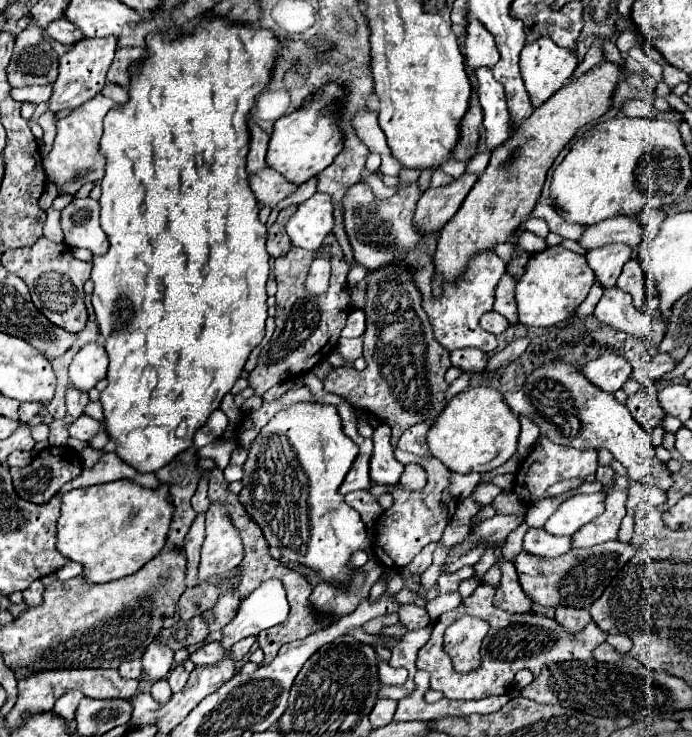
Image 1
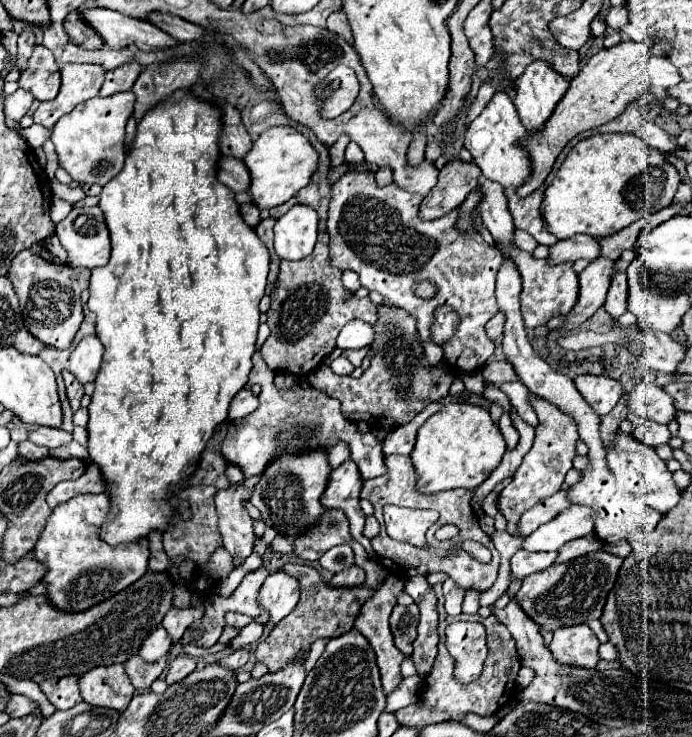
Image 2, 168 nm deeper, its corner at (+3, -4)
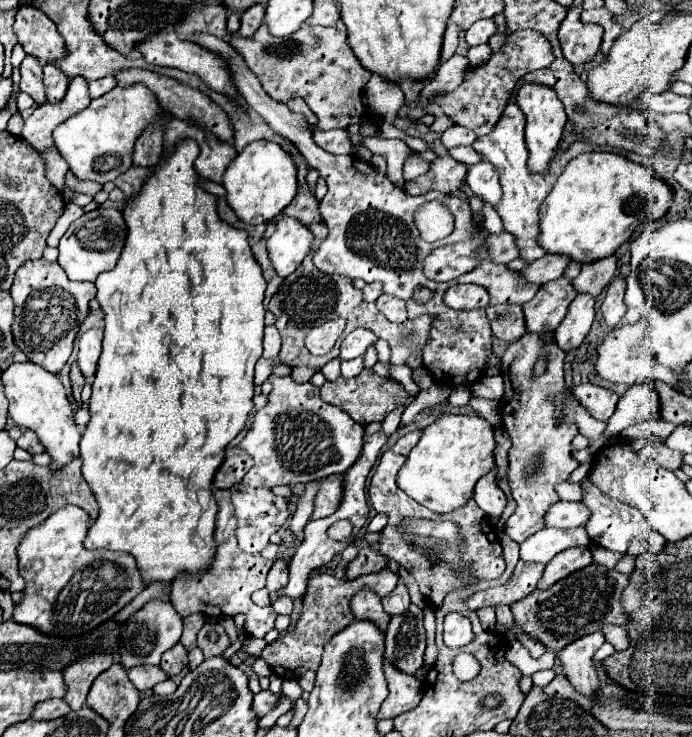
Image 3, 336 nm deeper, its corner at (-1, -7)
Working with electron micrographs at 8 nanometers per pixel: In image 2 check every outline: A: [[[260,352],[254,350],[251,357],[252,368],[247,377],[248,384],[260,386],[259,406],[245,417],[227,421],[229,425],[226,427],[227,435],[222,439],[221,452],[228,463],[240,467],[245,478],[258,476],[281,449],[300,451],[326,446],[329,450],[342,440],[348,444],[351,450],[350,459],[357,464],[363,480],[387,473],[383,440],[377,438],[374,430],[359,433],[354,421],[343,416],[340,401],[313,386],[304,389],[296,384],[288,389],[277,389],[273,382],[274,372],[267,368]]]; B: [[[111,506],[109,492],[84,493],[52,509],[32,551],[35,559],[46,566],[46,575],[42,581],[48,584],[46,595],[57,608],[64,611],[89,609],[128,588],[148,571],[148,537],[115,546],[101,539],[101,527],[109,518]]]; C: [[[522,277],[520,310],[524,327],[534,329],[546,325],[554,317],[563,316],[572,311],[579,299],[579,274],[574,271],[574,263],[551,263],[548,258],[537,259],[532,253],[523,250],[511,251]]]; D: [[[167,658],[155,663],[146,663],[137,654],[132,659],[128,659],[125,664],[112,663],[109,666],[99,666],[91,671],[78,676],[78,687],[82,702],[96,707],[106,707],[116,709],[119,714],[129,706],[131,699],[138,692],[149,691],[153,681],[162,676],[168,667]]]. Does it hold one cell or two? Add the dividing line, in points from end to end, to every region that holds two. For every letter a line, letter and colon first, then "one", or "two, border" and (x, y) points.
A: one
B: one
C: one
D: two, border (124, 664), (124, 671), (132, 687), (137, 692)

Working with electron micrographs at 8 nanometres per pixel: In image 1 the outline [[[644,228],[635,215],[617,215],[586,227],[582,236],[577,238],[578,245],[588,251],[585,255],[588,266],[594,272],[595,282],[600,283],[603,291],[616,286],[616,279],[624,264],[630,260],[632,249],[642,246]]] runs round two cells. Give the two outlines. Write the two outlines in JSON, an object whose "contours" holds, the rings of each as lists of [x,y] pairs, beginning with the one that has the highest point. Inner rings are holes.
{"contours":[[[[617,215],[586,227],[582,236],[577,238],[577,243],[586,251],[615,243],[625,243],[631,249],[636,249],[642,246],[644,228],[635,215]]],[[[625,243],[605,245],[601,249],[588,251],[585,255],[588,266],[594,272],[595,282],[605,291],[616,286],[622,267],[630,260],[632,249]]]]}

